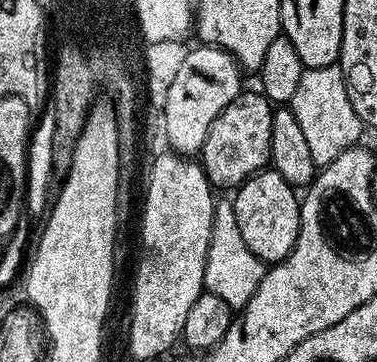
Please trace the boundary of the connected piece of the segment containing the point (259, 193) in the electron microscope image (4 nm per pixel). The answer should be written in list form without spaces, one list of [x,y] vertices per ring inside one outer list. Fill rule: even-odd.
[[[274,170],[255,173],[233,192],[237,230],[245,238],[245,246],[257,254],[264,265],[280,264],[293,250],[299,237],[300,197],[281,174]]]

